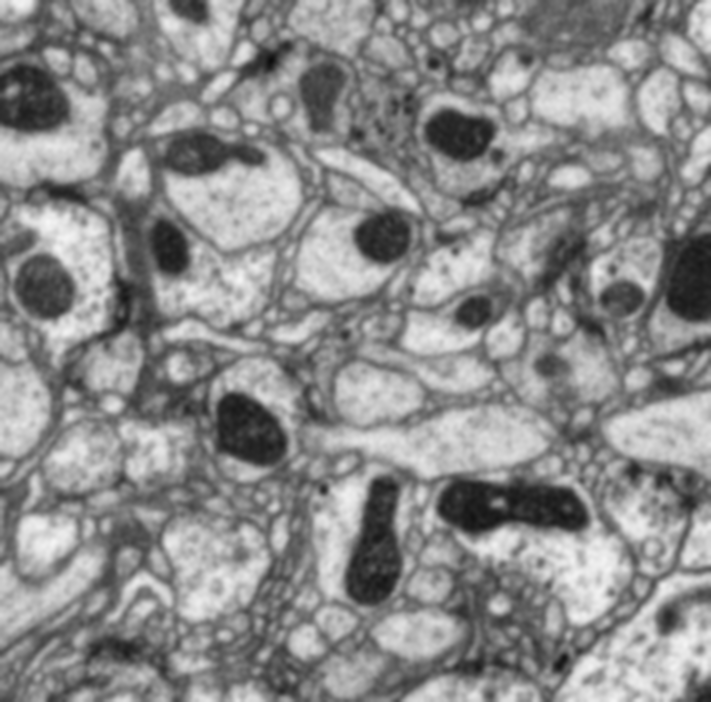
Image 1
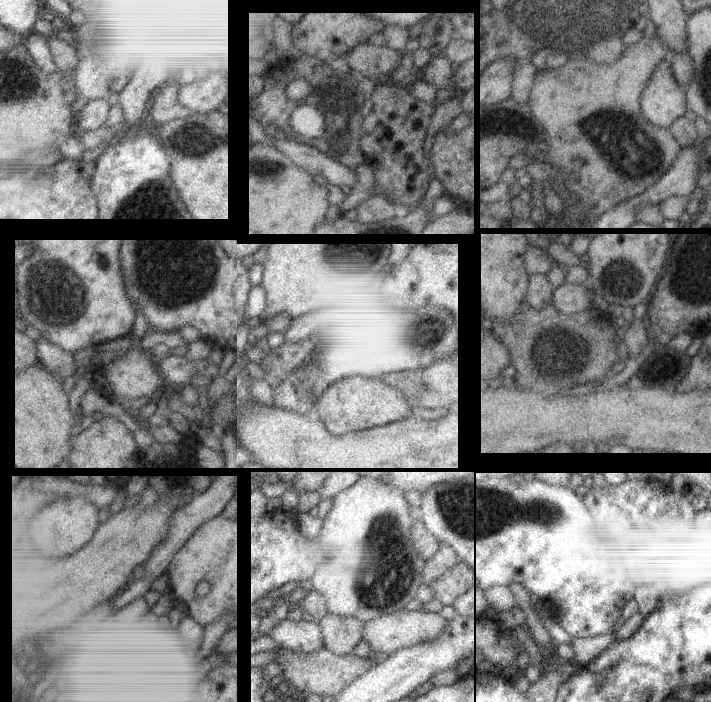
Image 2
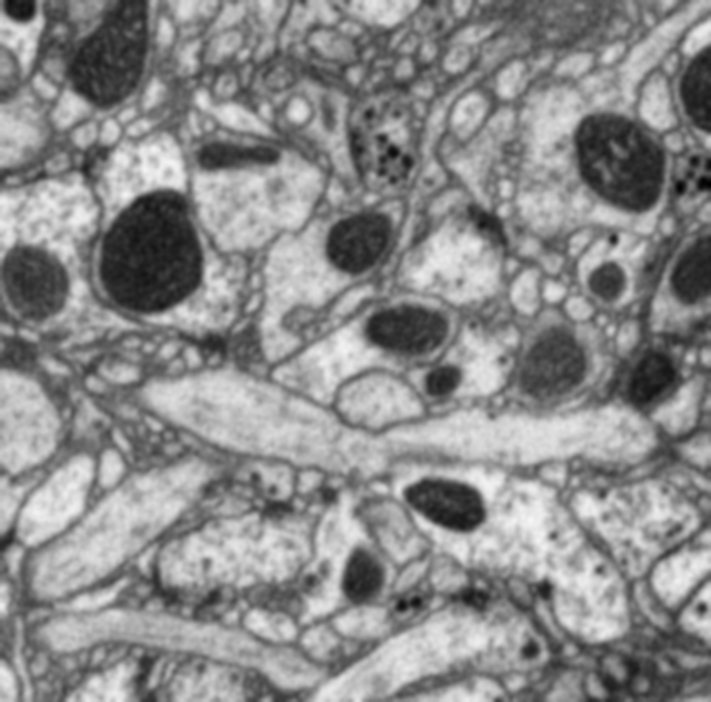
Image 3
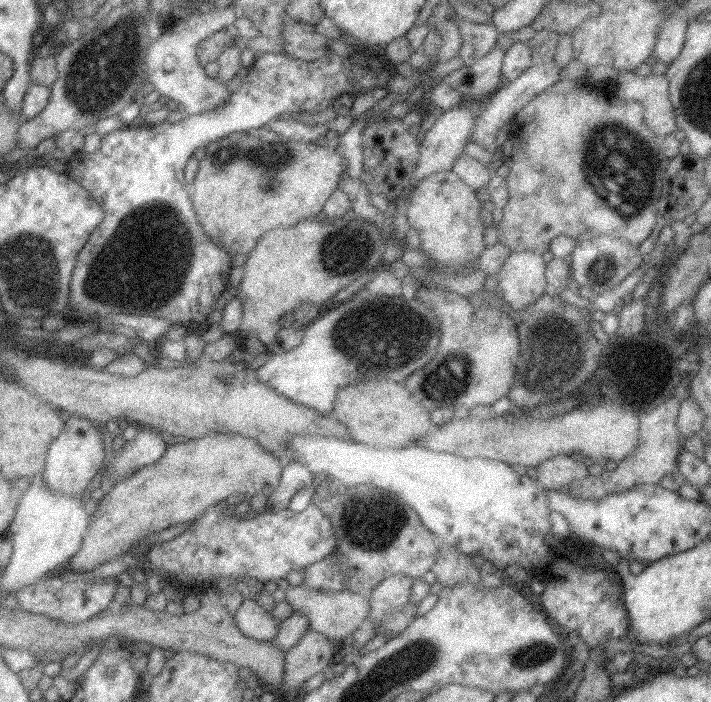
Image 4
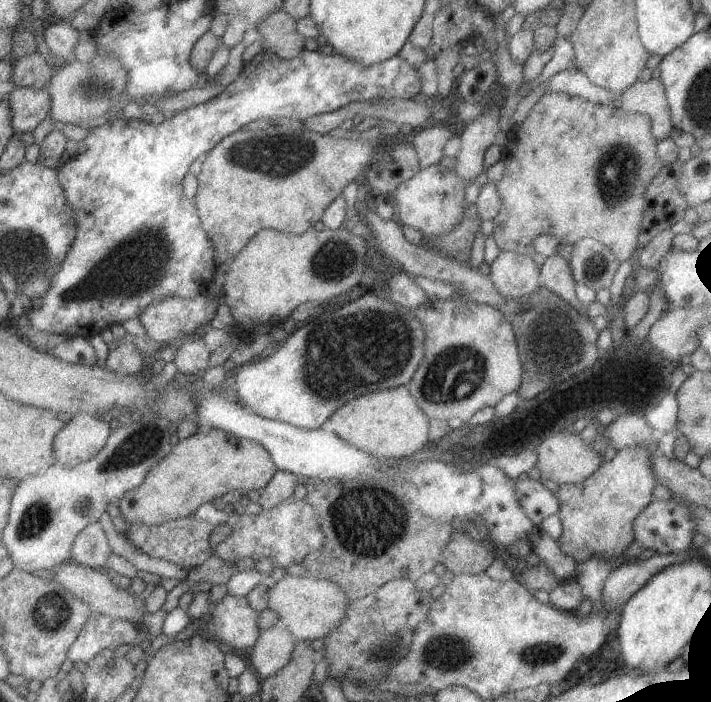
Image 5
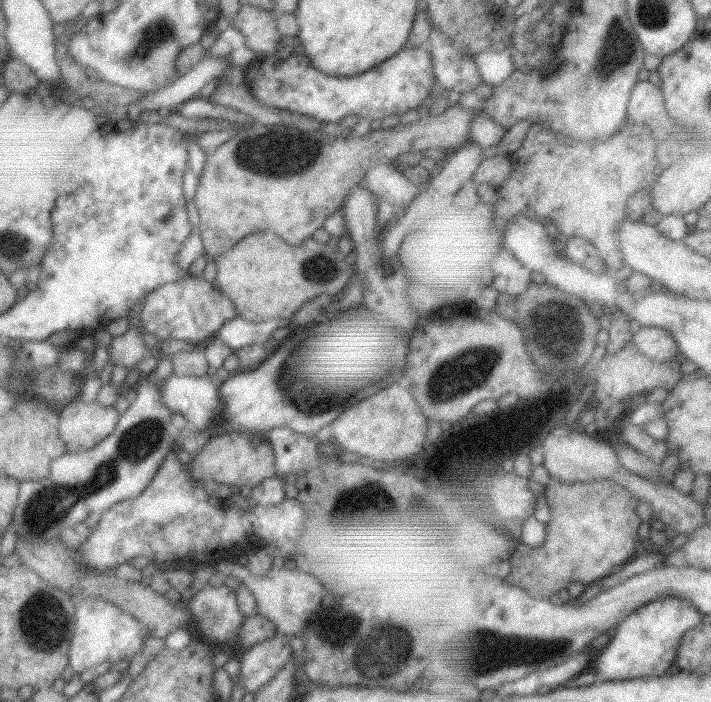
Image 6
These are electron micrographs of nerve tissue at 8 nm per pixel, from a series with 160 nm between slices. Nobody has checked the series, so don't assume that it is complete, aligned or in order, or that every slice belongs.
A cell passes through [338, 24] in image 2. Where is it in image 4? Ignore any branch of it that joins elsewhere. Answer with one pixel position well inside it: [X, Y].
[304, 6]

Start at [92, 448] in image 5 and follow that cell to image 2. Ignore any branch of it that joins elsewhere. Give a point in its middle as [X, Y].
[62, 528]

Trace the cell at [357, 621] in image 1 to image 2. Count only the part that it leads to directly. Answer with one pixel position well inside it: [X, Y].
[339, 634]

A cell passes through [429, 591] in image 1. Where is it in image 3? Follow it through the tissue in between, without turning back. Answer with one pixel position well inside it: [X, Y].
[445, 577]

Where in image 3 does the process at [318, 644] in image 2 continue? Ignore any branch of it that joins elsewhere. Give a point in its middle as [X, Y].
[275, 628]

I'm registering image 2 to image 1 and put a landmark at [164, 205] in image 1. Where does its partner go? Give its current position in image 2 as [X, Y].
[155, 190]

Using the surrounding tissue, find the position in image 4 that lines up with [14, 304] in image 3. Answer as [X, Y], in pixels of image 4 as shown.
[14, 304]

